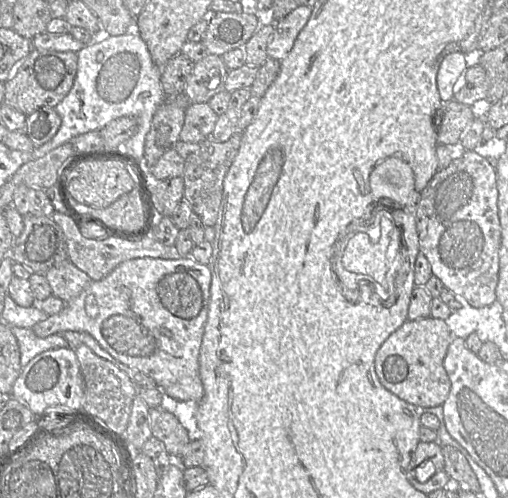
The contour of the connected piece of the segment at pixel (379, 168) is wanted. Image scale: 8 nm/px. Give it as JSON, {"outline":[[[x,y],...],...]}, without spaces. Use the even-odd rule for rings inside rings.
{"outline":[[[388,157],[379,162],[373,168],[369,180],[376,204],[381,201],[386,203],[387,207],[402,208],[414,212],[420,200],[420,193],[415,188],[415,178],[412,169],[401,157]]]}

